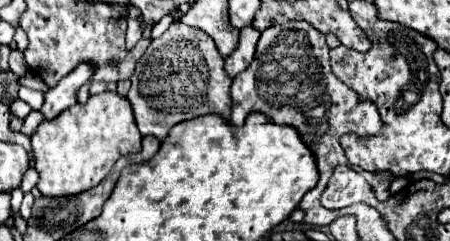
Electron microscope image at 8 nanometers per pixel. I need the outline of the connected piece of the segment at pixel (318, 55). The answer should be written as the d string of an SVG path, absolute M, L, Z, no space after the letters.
M300 21L300 29L288 29L284 25L272 25L262 31L256 57L248 69L238 73L232 81L232 117L230 123L242 125L246 115L252 111L262 111L270 115L274 123L292 125L300 131L304 143L314 151L322 185L316 185L304 199L300 207L306 211L304 223L308 225L328 225L340 215L356 215L356 211L330 211L320 205L320 195L338 165L350 165L342 153L340 137L346 133L354 135L376 135L384 129L380 113L370 99L358 97L348 85L344 85L330 71L328 45L324 35L312 27L308 21Z

